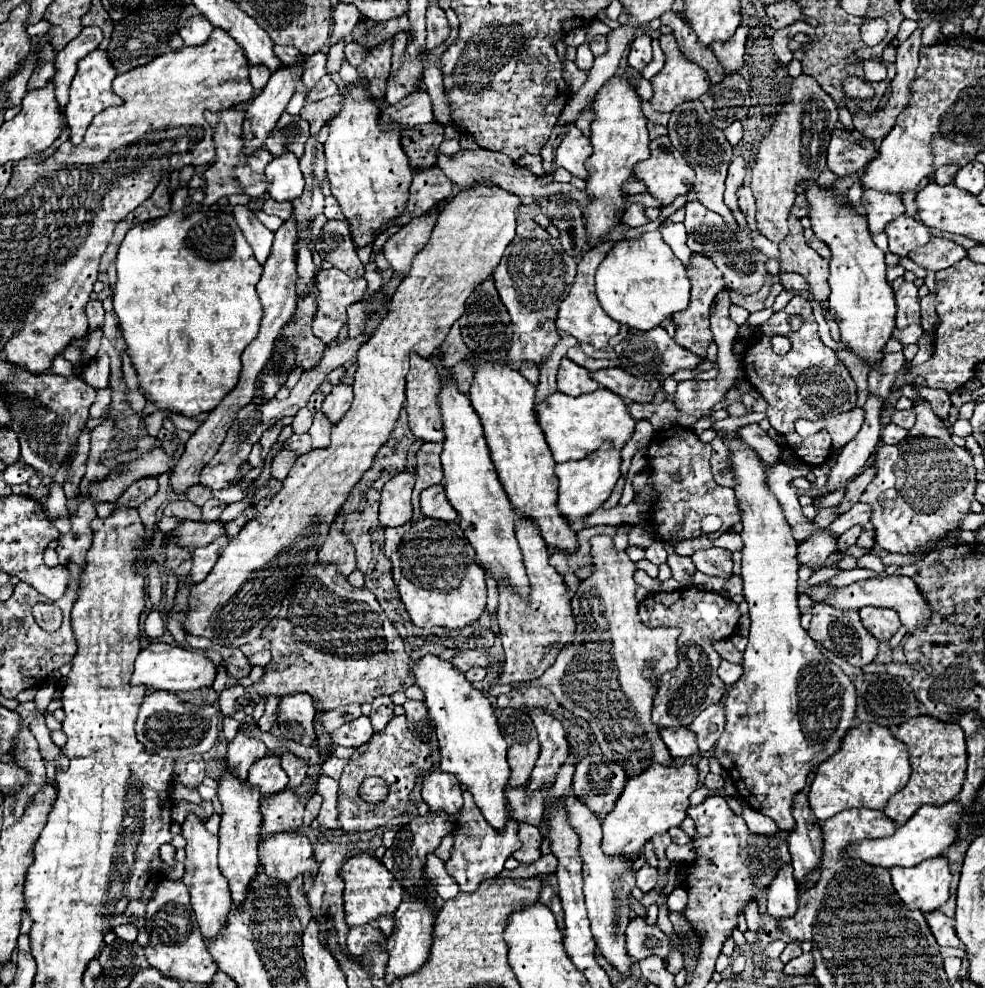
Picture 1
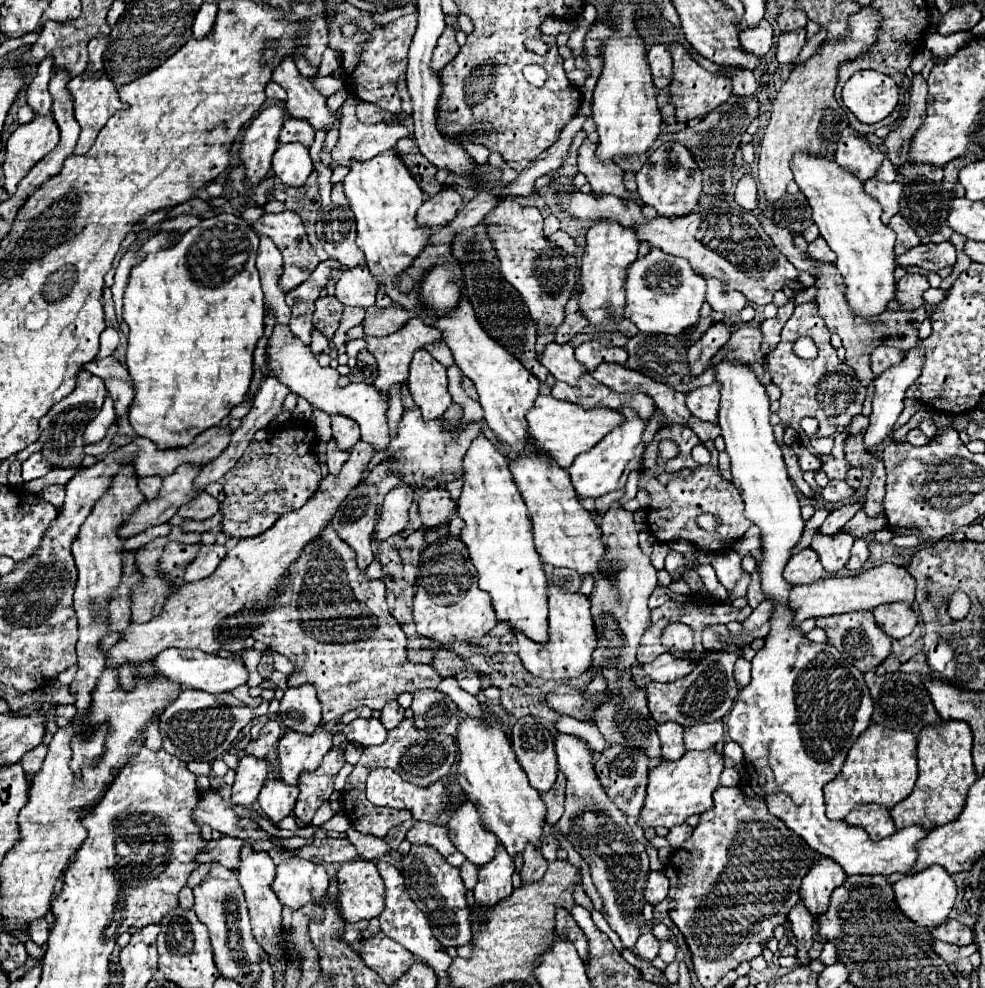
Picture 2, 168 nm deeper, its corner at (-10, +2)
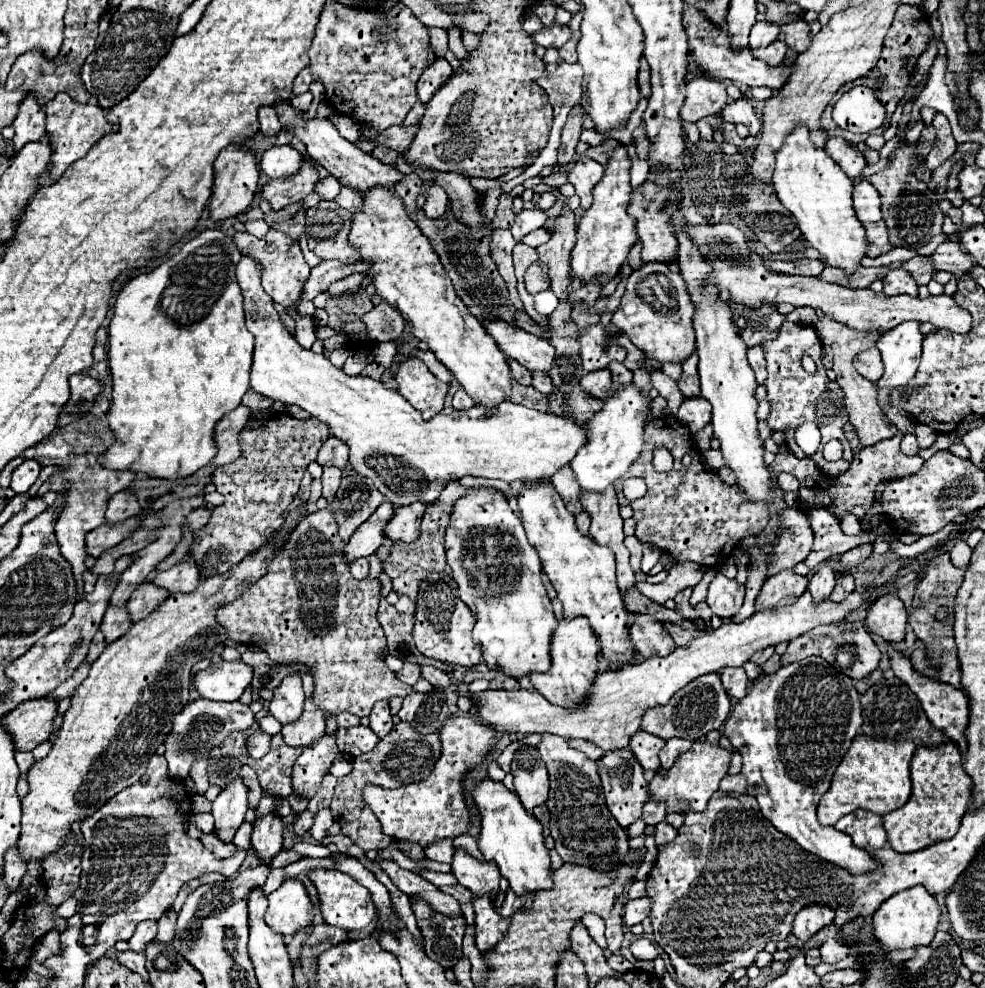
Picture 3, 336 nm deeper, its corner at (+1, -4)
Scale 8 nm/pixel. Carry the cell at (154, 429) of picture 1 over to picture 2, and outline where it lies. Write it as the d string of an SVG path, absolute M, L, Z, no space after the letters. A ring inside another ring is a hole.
M107 356L103 360L91 360L89 364L83 366L83 370L91 372L91 374L103 378L103 380L107 380L107 378L121 378L121 380L125 380L125 382L129 382L133 386L133 380L131 380L127 368L123 368L119 364L119 360L115 360L113 356Z

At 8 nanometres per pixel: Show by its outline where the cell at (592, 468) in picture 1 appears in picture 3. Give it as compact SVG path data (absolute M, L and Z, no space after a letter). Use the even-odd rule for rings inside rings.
M636 384L620 386L610 398L604 400L600 412L586 424L586 444L578 450L574 460L570 462L580 488L602 492L608 484L616 482L628 466L638 458L644 444L644 422L648 414L648 398Z

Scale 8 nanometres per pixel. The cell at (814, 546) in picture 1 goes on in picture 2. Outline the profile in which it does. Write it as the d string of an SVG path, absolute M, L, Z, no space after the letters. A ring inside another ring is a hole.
M805 548L789 560L789 566L785 566L783 574L787 582L793 582L793 586L797 586L797 584L811 584L821 580L825 576L825 570L815 550Z

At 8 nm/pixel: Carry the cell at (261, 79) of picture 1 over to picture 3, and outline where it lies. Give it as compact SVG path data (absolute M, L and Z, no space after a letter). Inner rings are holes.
M264 106L264 108L260 108L258 116L260 116L260 132L264 136L276 136L282 130L282 124L280 124L278 114L274 112L274 108Z

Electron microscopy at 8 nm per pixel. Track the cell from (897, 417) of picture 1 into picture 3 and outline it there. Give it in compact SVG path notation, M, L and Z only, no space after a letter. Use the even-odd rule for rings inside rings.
M918 424L918 426L916 426L916 438L918 438L918 446L920 446L920 448L930 448L930 446L936 442L938 434L936 434L930 426Z

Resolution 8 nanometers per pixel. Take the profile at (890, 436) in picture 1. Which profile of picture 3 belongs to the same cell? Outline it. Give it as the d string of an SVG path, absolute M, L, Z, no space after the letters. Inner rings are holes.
M906 434L906 436L902 438L902 442L900 442L900 448L902 448L902 452L904 452L906 456L916 456L916 454L920 452L914 434Z

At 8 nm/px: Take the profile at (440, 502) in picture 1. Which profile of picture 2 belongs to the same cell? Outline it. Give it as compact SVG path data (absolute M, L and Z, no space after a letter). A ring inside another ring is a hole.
M437 486L419 498L419 516L423 520L423 526L427 528L451 522L455 514L457 514L457 504L451 500L447 488Z

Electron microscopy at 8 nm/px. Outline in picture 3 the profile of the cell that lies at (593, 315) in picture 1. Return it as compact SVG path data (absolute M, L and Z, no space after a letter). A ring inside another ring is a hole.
M618 146L606 164L604 178L594 188L592 206L584 212L578 224L578 242L572 250L572 270L576 276L584 278L584 284L606 286L616 276L620 266L626 262L630 248L638 242L636 220L628 214L630 200L630 158L626 148Z

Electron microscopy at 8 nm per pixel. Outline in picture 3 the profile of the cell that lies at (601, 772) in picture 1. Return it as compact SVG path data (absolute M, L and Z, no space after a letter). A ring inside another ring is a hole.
M630 748L606 752L598 760L598 768L600 768L608 810L612 812L612 816L622 828L628 828L632 822L636 822L642 816L642 806L648 802L648 782L644 778L644 770L638 764L638 760L632 756Z

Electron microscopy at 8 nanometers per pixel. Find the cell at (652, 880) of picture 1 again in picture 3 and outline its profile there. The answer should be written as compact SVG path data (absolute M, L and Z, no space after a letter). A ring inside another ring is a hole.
M638 898L638 900L628 900L624 906L624 926L634 926L640 924L648 914L650 914L650 900L648 898Z

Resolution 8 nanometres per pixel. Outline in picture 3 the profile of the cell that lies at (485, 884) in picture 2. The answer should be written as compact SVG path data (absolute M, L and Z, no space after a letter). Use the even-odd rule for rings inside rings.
M490 896L474 898L472 904L474 904L474 912L476 912L476 946L482 954L486 954L506 934L508 920L500 918Z

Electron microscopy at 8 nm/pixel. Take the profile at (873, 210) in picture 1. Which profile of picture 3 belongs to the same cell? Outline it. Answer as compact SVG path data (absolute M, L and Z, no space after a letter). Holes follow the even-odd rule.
M856 180L854 184L854 212L862 224L882 220L878 190L868 180Z

